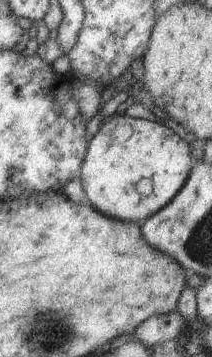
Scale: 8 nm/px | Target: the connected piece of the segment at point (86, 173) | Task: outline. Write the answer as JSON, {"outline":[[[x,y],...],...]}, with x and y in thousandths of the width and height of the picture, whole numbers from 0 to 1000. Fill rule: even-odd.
{"outline":[[[533,319],[415,401],[377,473],[387,524],[410,566],[462,594],[571,619],[665,625],[835,546],[920,459],[910,445],[892,403],[769,339]],[[684,501],[722,518],[693,546],[646,529]]]}

